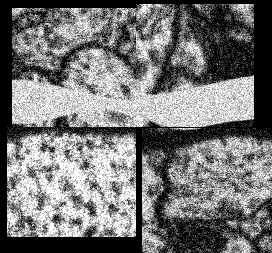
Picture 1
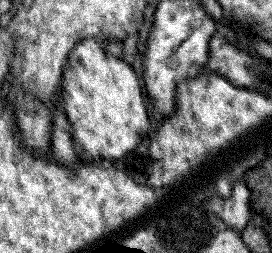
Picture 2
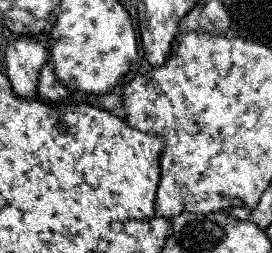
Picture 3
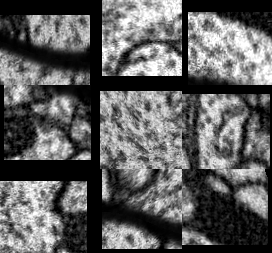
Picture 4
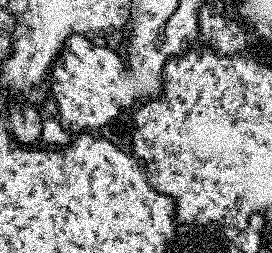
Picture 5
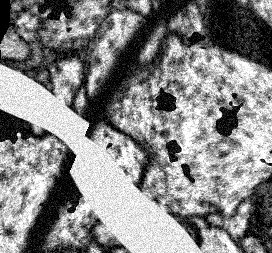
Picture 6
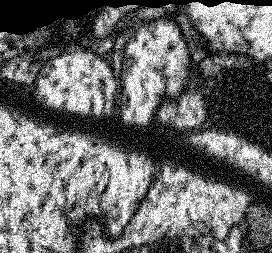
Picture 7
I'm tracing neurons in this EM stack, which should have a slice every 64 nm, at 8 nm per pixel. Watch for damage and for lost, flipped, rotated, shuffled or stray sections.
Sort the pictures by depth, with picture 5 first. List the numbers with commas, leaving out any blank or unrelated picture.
5, 2, 4, 1, 3, 6, 7

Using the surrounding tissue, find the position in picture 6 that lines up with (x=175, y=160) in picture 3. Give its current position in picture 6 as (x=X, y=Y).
(x=157, y=166)

